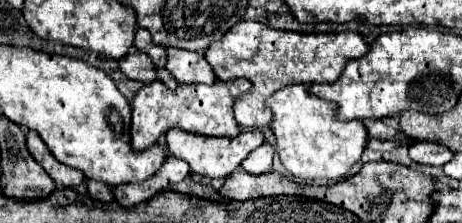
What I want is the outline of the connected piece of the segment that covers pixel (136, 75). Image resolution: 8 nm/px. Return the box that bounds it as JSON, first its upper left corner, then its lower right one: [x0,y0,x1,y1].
[118,49,178,89]

